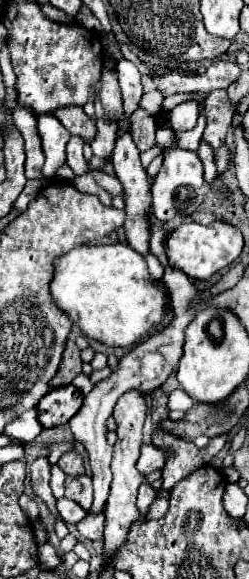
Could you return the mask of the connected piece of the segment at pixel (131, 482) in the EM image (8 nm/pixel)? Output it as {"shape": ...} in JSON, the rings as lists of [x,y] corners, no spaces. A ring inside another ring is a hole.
{"shape":[[[131,390],[131,392],[125,392],[119,400],[117,400],[117,406],[113,410],[113,418],[117,420],[117,444],[113,446],[113,464],[111,464],[111,470],[113,470],[113,482],[111,482],[111,492],[109,492],[109,498],[107,498],[107,504],[105,504],[105,532],[103,532],[103,558],[107,562],[113,562],[117,558],[117,552],[119,548],[125,544],[127,540],[127,532],[129,528],[135,524],[135,520],[139,520],[139,510],[135,506],[135,498],[137,498],[137,490],[139,486],[145,482],[145,476],[139,474],[139,470],[135,468],[135,462],[139,458],[139,448],[141,448],[141,428],[143,428],[143,422],[145,422],[145,412],[147,412],[147,406],[145,406],[145,398],[143,394],[139,394],[137,390]]]}

